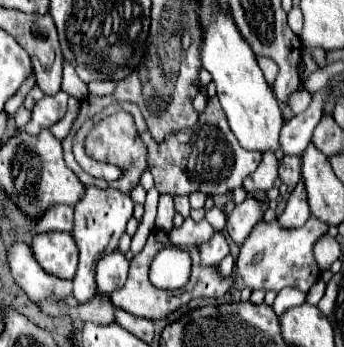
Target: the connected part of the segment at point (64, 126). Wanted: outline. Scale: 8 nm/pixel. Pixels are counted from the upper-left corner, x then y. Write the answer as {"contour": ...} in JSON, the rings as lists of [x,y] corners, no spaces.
{"contour":[[[70,107],[70,109],[66,111],[66,117],[64,117],[62,121],[58,121],[50,131],[52,131],[60,141],[62,141],[62,139],[68,135],[68,131],[70,131],[70,125],[72,125],[74,117],[76,117],[76,107]]]}

